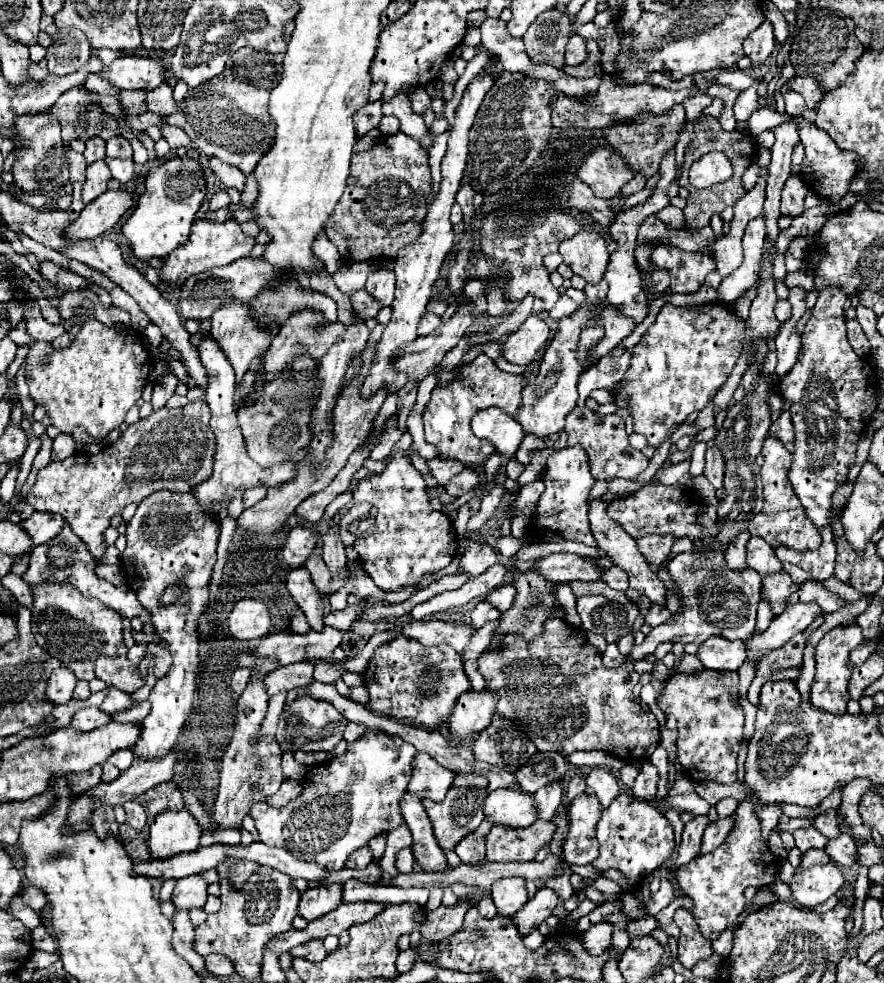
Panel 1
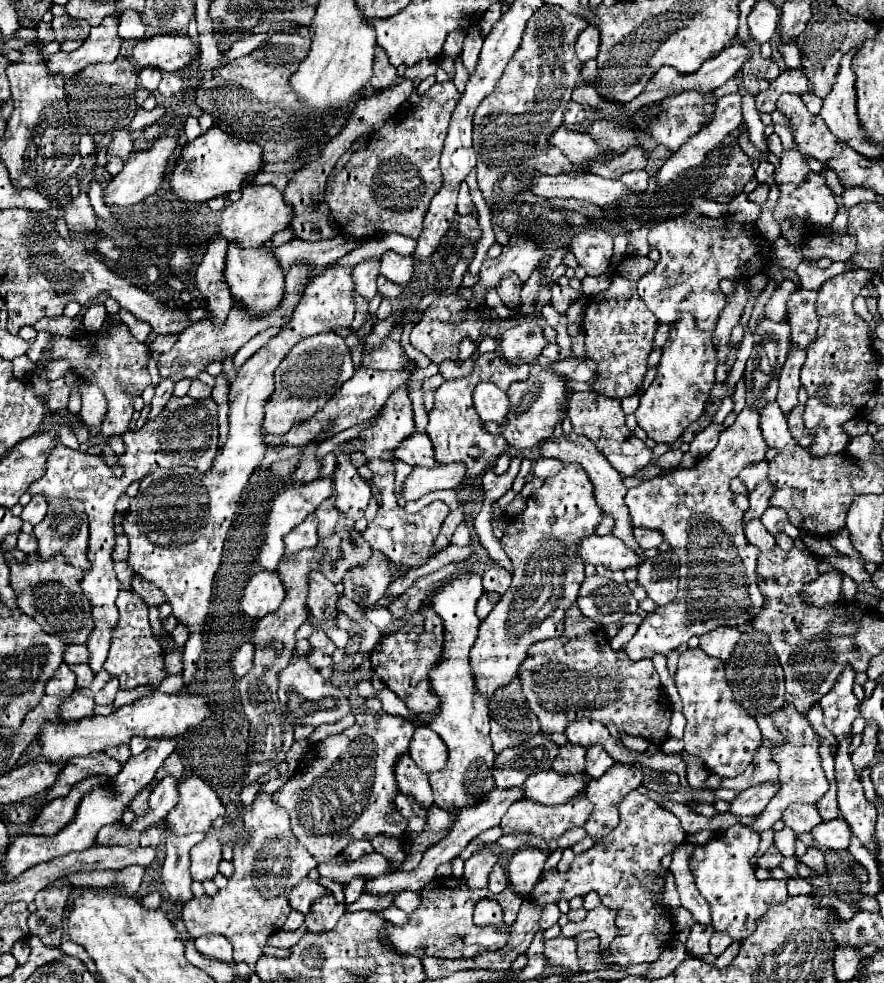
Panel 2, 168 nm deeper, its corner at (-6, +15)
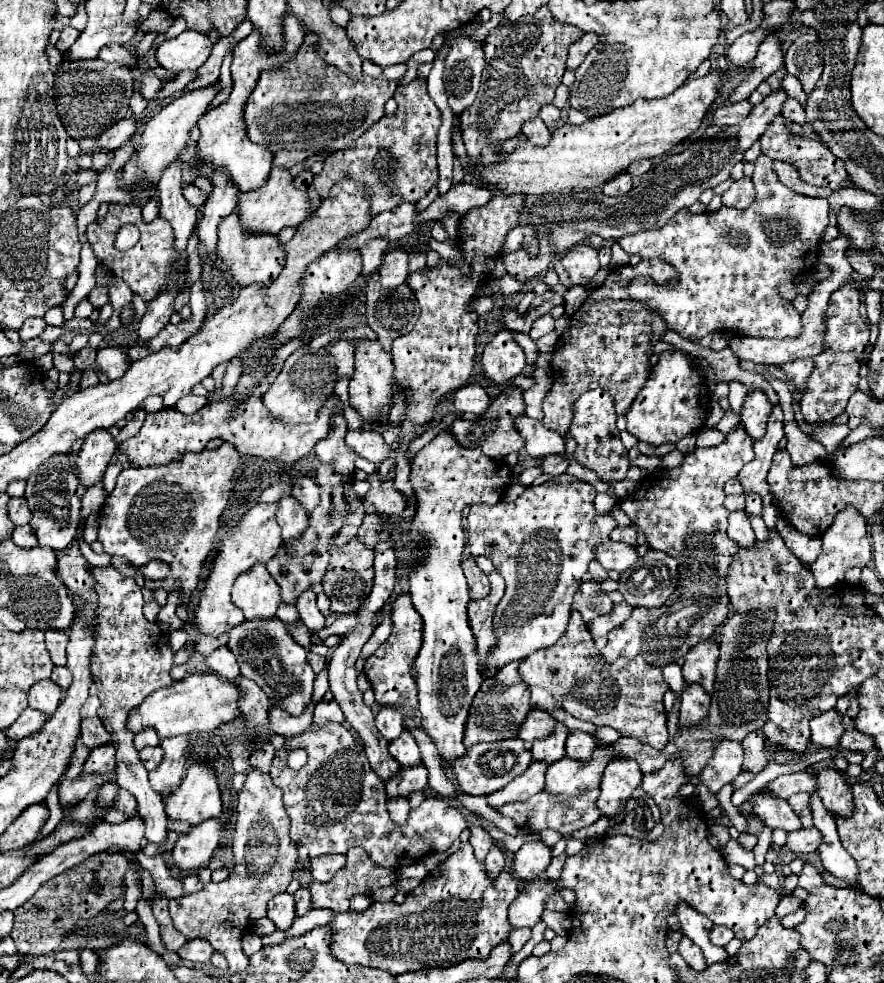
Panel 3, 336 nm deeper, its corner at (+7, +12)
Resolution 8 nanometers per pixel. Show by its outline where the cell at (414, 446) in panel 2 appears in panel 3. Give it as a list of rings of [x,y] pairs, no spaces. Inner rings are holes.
[[[354,430],[354,432],[348,432],[346,434],[346,444],[362,458],[374,462],[374,464],[380,464],[382,460],[386,460],[390,456],[390,450],[392,446],[386,446],[384,444],[384,438],[382,434],[378,434],[376,430]]]

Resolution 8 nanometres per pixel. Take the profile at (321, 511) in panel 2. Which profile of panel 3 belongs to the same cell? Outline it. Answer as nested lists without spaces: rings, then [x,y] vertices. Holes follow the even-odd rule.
[[[302,476],[300,480],[292,480],[290,486],[292,486],[292,496],[294,496],[296,500],[300,500],[300,504],[302,504],[308,512],[312,512],[312,508],[316,508],[316,502],[320,502],[318,484],[314,482],[314,478]]]

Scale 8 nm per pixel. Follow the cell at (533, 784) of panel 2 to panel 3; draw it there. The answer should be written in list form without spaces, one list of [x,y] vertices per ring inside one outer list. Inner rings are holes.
[[[596,746],[590,762],[586,762],[586,764],[582,764],[570,756],[564,756],[548,768],[544,790],[556,792],[556,794],[588,792],[588,790],[600,786],[604,768],[614,756],[616,756],[616,752],[612,746],[608,746],[608,748]]]

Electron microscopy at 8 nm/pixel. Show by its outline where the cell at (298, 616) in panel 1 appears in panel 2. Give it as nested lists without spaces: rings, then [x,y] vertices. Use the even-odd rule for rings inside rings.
[[[309,515],[303,523],[299,523],[293,531],[289,531],[285,537],[285,555],[295,555],[301,549],[315,547],[317,545],[317,517]]]

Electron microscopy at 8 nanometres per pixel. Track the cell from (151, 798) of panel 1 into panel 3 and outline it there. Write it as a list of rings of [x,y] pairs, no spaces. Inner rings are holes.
[[[146,746],[146,748],[142,748],[142,750],[138,752],[138,756],[140,756],[140,760],[142,760],[142,764],[144,764],[146,770],[154,770],[154,768],[160,764],[164,752],[162,752],[160,746],[156,746],[156,748]]]

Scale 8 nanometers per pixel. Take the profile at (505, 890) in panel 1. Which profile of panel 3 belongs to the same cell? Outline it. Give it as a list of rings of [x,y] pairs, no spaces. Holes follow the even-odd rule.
[[[528,842],[524,844],[512,862],[514,876],[520,880],[534,880],[538,878],[552,860],[552,848],[544,842]]]

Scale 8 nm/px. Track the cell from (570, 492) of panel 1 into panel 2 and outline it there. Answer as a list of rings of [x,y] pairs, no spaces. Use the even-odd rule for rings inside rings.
[[[565,463],[565,467],[553,479],[545,479],[545,483],[535,491],[535,495],[527,499],[527,509],[519,517],[501,521],[501,529],[505,531],[501,547],[513,563],[513,585],[503,593],[501,601],[493,607],[493,613],[489,613],[481,621],[477,641],[469,653],[469,665],[475,677],[475,693],[479,697],[491,701],[497,689],[509,685],[509,681],[517,677],[517,669],[527,657],[527,649],[533,641],[559,637],[563,633],[565,609],[569,609],[569,605],[577,601],[579,587],[585,579],[585,563],[577,557],[577,541],[581,541],[581,537],[593,535],[601,519],[603,513],[595,503],[593,485],[585,469],[581,469],[581,465],[577,463]]]

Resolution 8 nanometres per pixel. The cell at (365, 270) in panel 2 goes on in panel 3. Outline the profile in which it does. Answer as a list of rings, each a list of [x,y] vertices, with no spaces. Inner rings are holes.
[[[374,238],[370,242],[366,242],[360,252],[362,252],[362,274],[372,274],[380,264],[382,264],[382,258],[386,254],[390,246],[390,240],[386,238]]]

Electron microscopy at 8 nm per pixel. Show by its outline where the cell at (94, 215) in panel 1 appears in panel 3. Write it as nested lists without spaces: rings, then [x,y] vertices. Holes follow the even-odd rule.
[[[212,84],[212,86],[206,86],[206,88],[200,88],[200,90],[192,90],[192,92],[186,92],[178,98],[174,98],[168,106],[164,106],[156,116],[152,116],[148,122],[146,122],[146,128],[144,128],[144,134],[142,134],[142,146],[138,148],[138,152],[134,152],[128,160],[128,164],[124,166],[124,184],[126,186],[132,186],[136,182],[158,182],[158,178],[162,176],[164,168],[180,154],[180,150],[186,146],[188,142],[188,134],[190,130],[198,124],[200,116],[206,114],[208,106],[212,104],[212,100],[216,98],[216,94],[220,92],[222,88],[218,84]]]

